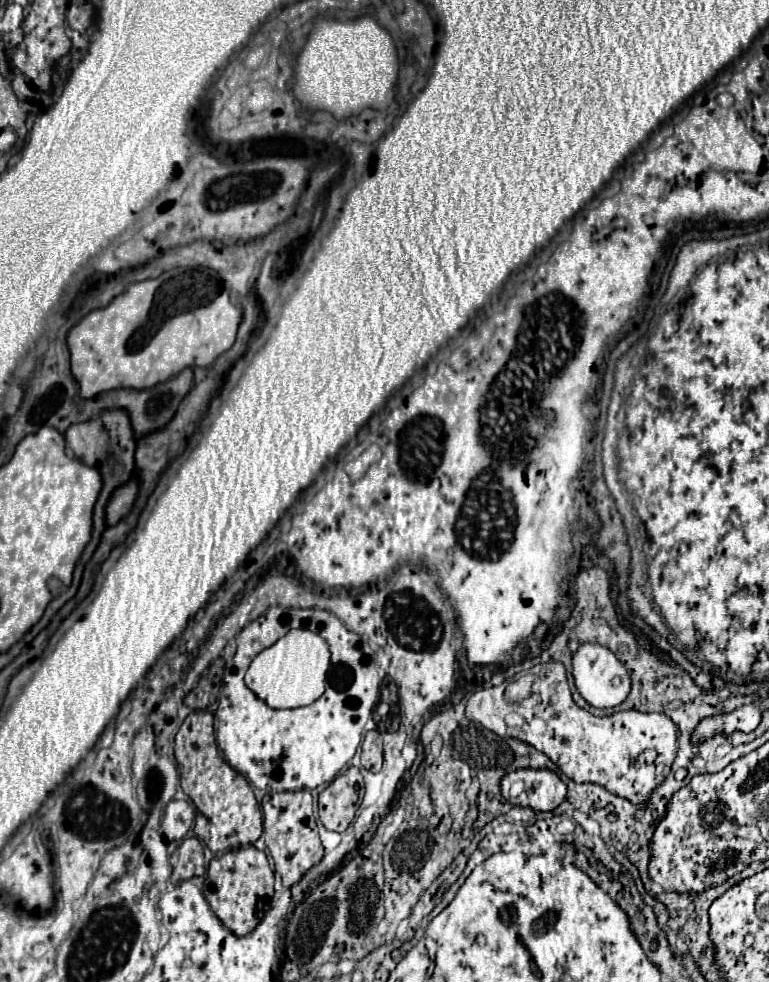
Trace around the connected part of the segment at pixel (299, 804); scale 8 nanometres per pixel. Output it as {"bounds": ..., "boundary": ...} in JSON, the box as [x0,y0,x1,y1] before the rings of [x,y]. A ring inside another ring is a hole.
{"bounds":[262,790,324,888],"boundary":[[[296,790],[296,792],[278,792],[268,794],[262,800],[262,812],[264,812],[264,840],[266,848],[270,850],[274,858],[274,868],[282,878],[282,884],[286,888],[300,882],[300,878],[322,860],[324,848],[320,844],[318,828],[312,816],[312,796],[308,790]]]}

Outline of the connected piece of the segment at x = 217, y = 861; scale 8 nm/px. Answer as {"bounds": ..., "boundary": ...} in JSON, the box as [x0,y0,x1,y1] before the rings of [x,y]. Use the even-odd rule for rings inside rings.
{"bounds":[204,846,274,936],"boundary":[[[254,846],[230,850],[222,854],[220,858],[214,858],[208,866],[208,874],[204,882],[204,896],[212,912],[236,936],[246,936],[256,928],[256,924],[270,910],[272,894],[274,894],[274,872],[268,864],[266,854],[256,850]]]}

